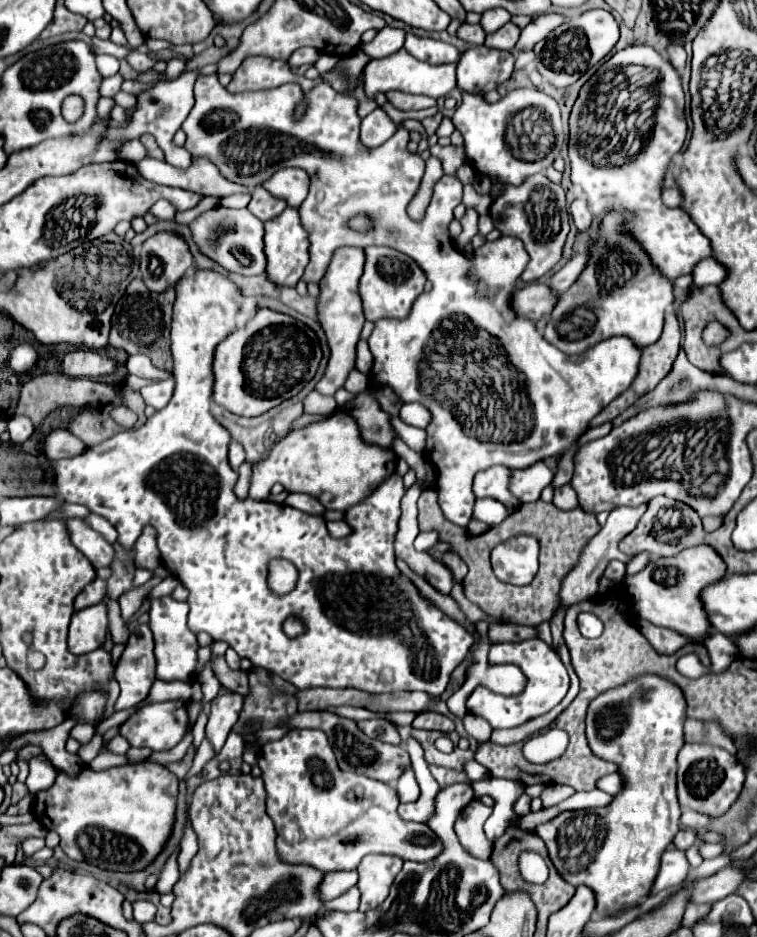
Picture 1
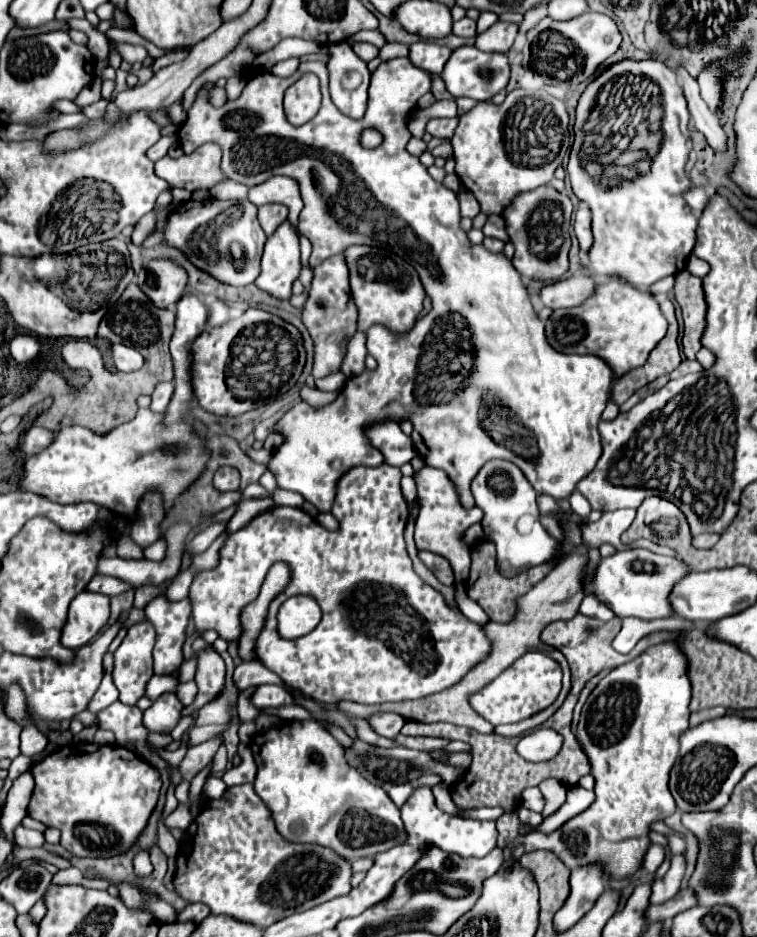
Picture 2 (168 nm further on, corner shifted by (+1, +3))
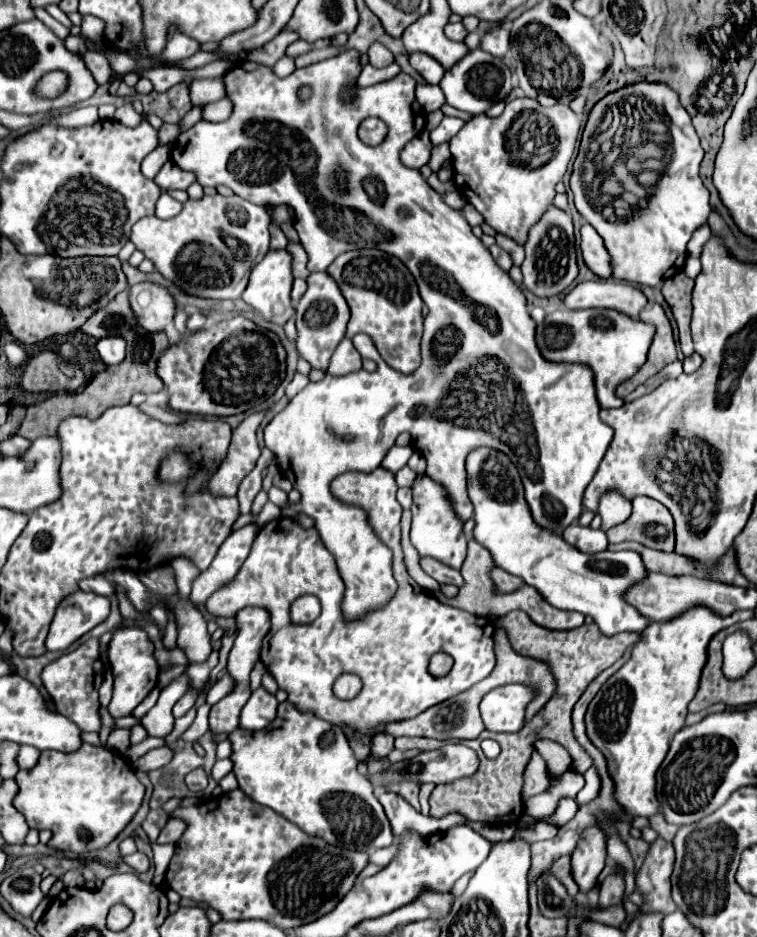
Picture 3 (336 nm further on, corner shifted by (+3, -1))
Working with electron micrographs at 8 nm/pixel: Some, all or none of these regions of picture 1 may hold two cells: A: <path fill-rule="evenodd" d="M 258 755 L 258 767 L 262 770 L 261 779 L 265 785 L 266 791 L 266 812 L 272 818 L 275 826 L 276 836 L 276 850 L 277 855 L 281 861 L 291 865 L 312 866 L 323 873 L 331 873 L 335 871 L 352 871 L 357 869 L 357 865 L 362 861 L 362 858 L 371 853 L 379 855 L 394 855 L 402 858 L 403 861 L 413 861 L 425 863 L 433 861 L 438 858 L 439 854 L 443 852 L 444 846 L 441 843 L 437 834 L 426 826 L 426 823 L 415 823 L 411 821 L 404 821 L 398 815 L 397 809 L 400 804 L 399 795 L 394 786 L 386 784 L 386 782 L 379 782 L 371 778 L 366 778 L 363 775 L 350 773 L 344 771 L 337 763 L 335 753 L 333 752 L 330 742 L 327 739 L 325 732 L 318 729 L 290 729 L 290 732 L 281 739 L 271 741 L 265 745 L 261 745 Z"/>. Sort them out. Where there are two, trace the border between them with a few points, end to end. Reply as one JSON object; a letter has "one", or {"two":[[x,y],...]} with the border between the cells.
{"A":"one"}

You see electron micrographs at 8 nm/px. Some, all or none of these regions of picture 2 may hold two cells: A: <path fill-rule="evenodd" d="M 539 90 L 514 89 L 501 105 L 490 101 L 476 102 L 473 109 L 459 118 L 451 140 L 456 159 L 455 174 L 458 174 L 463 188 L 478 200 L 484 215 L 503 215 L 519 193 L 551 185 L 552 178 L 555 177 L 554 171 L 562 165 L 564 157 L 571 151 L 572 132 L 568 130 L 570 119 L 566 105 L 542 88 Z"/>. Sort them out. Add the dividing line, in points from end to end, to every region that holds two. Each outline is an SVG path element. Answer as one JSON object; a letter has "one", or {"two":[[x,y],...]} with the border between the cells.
{"A":"one"}

